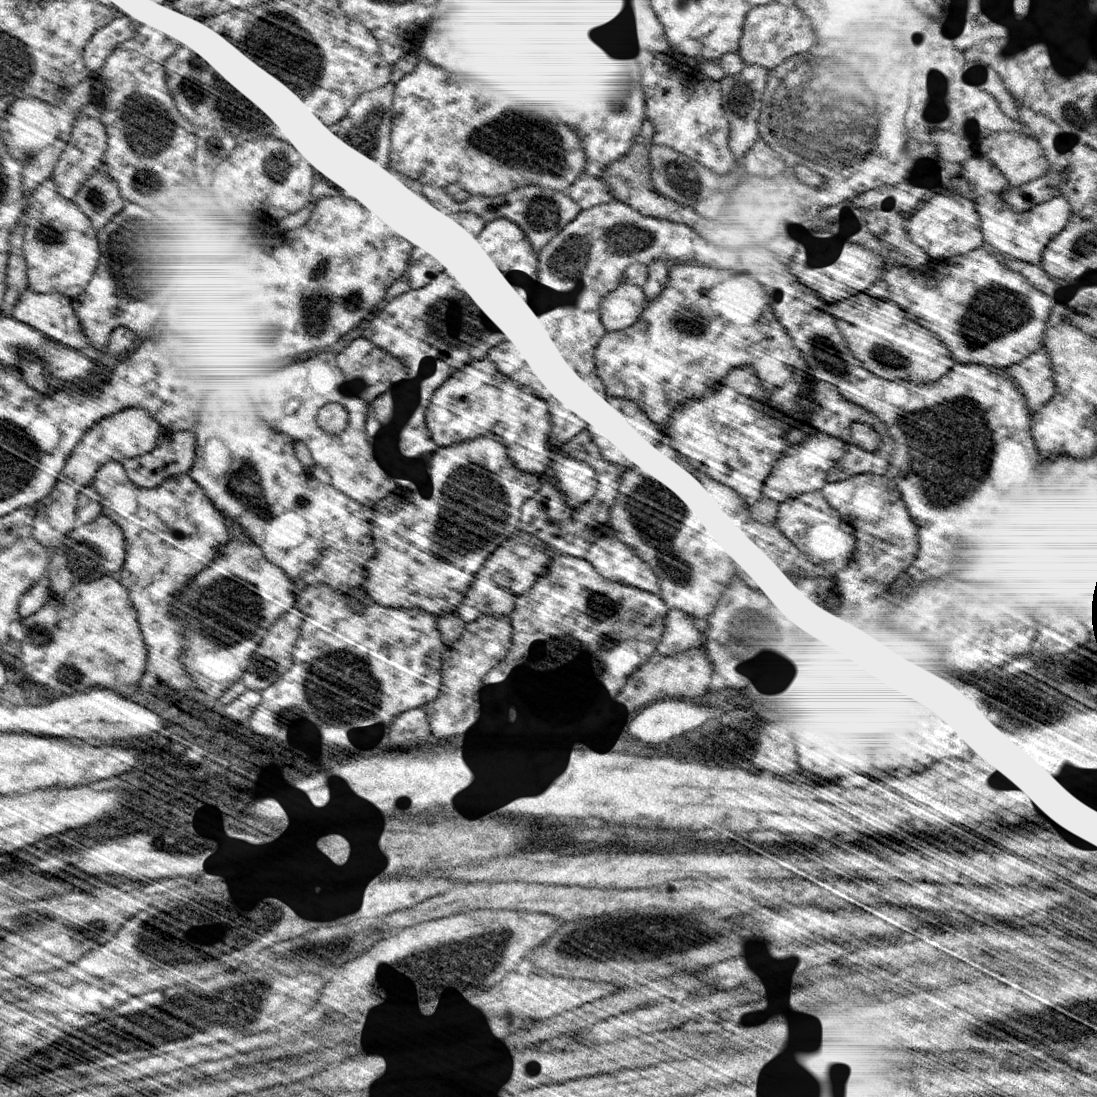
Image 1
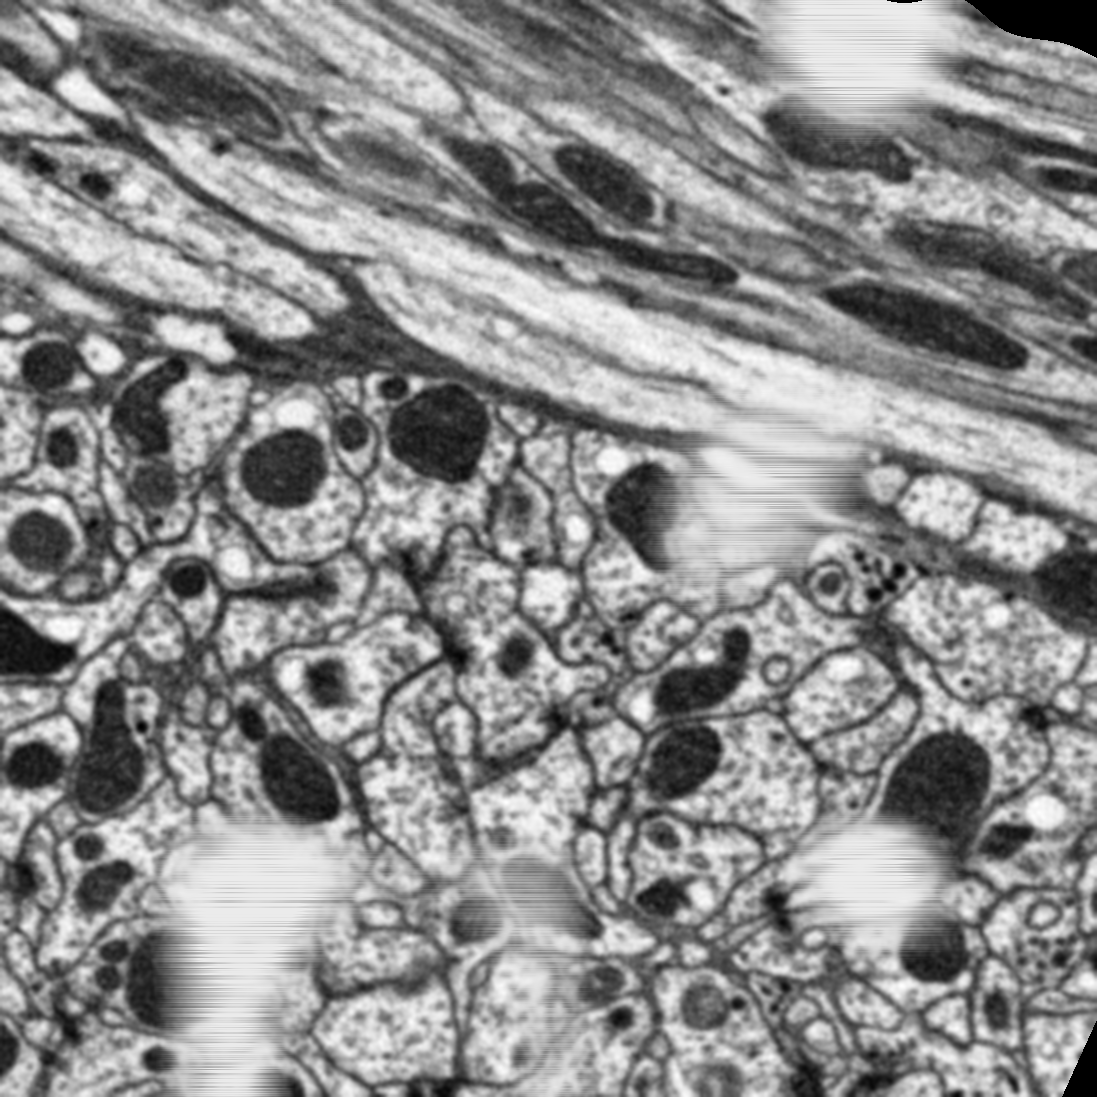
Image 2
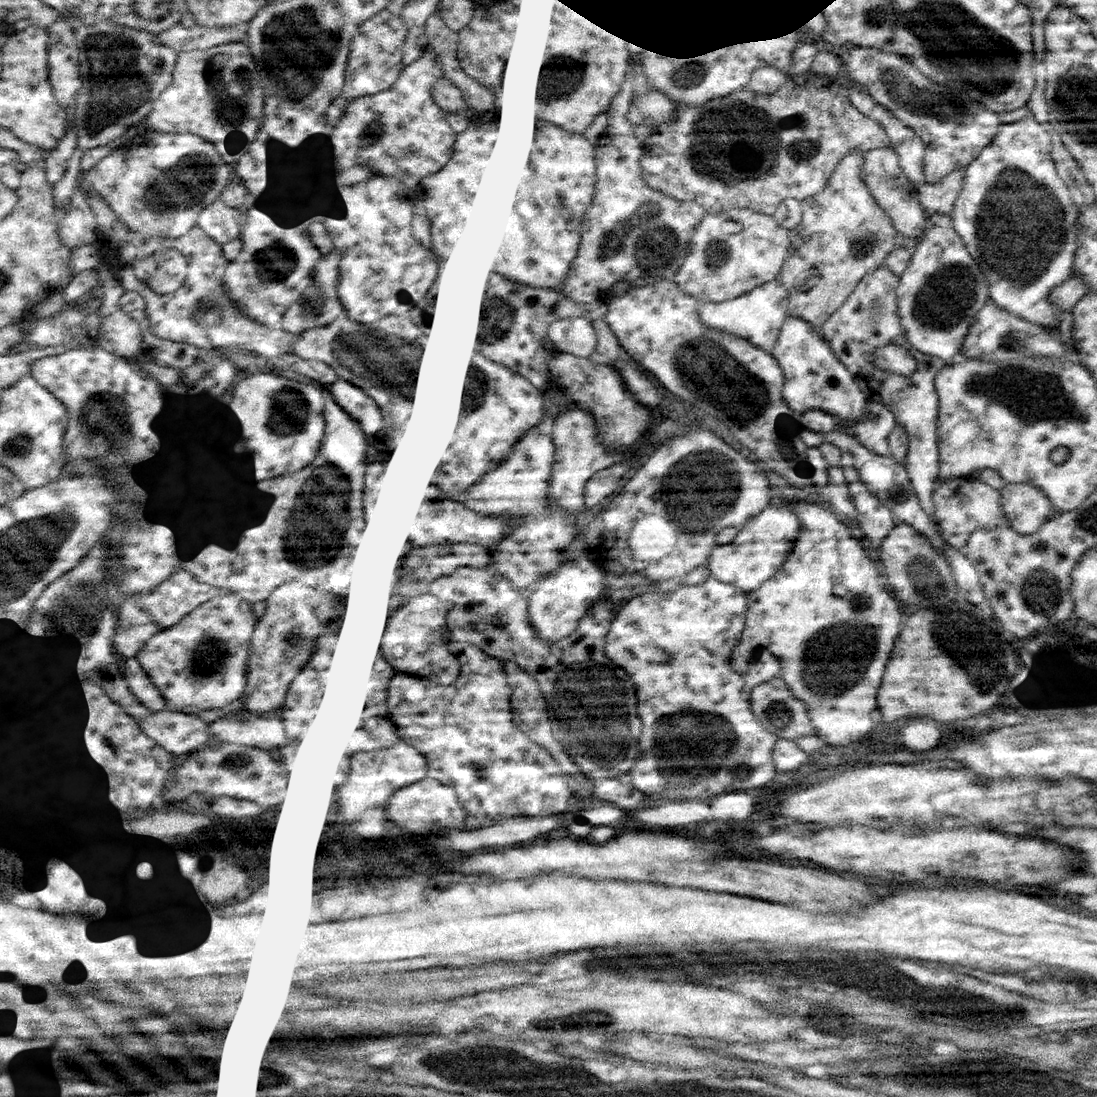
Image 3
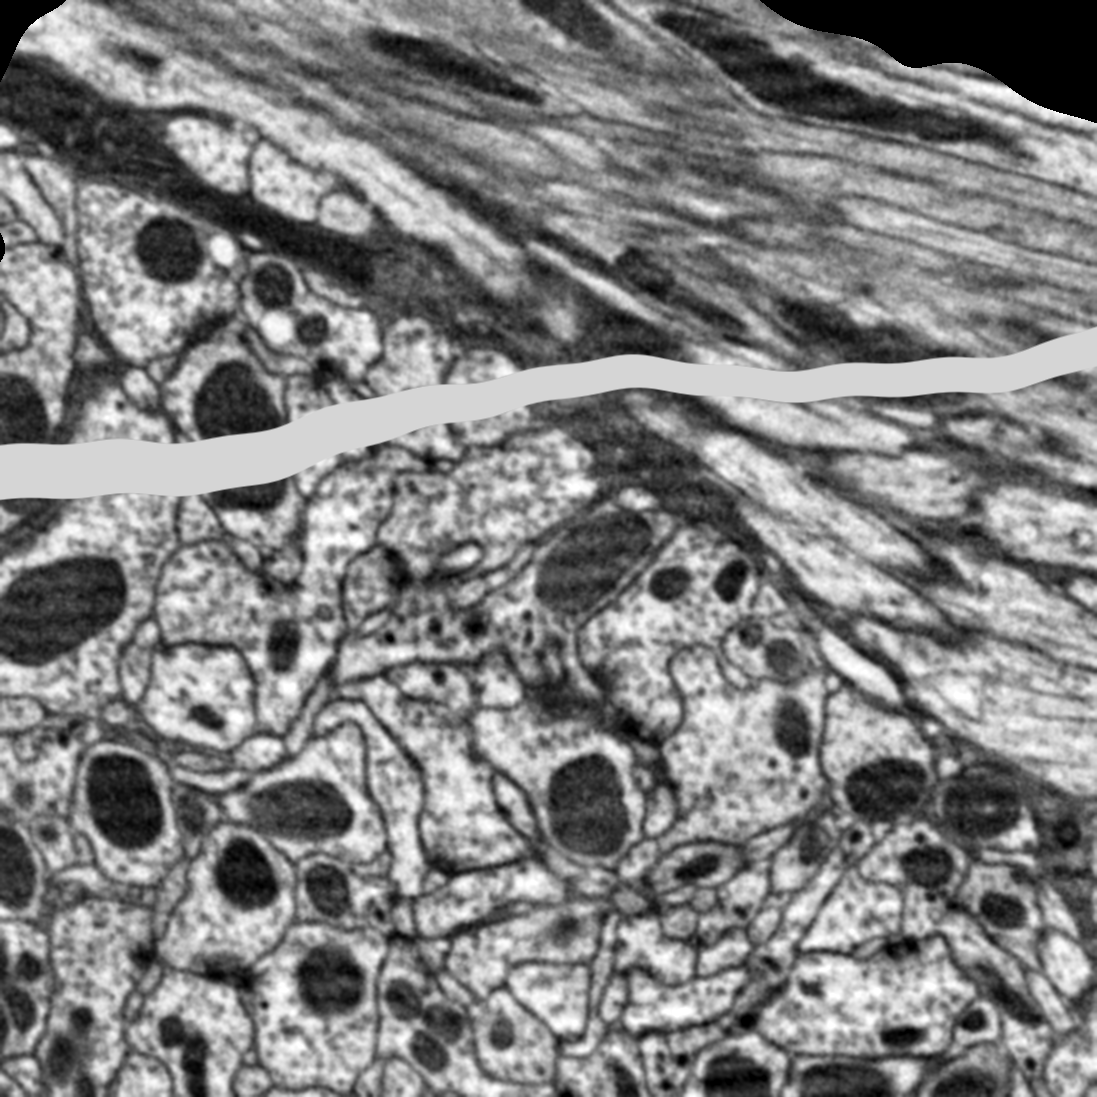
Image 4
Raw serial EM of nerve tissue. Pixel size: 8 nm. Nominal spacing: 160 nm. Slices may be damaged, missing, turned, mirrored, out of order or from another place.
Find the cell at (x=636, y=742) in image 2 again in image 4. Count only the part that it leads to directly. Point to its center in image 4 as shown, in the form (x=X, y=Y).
(x=461, y=827)

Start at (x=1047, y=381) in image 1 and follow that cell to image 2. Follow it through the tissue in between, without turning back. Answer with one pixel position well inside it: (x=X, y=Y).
(x=1042, y=958)

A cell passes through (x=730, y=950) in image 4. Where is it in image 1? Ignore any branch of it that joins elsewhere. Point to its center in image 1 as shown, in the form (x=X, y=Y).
(x=127, y=434)

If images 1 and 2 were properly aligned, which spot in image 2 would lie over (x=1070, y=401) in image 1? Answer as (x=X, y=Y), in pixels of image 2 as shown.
(x=1034, y=879)

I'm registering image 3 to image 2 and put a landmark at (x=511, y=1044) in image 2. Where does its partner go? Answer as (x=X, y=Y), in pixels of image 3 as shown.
(x=367, y=204)

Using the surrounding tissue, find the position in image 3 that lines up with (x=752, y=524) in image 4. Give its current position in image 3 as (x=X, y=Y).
(x=730, y=815)

